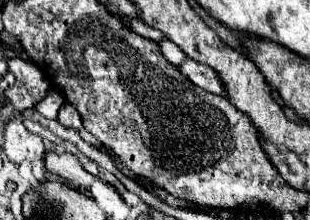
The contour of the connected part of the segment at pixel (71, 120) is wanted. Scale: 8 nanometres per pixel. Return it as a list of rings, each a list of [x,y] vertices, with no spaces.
[[[65,103],[65,105],[59,109],[57,121],[59,121],[59,123],[63,123],[65,127],[75,127],[77,131],[83,127],[81,117],[79,117],[79,113],[77,113],[77,109],[75,109],[73,105],[69,105],[69,103]]]

